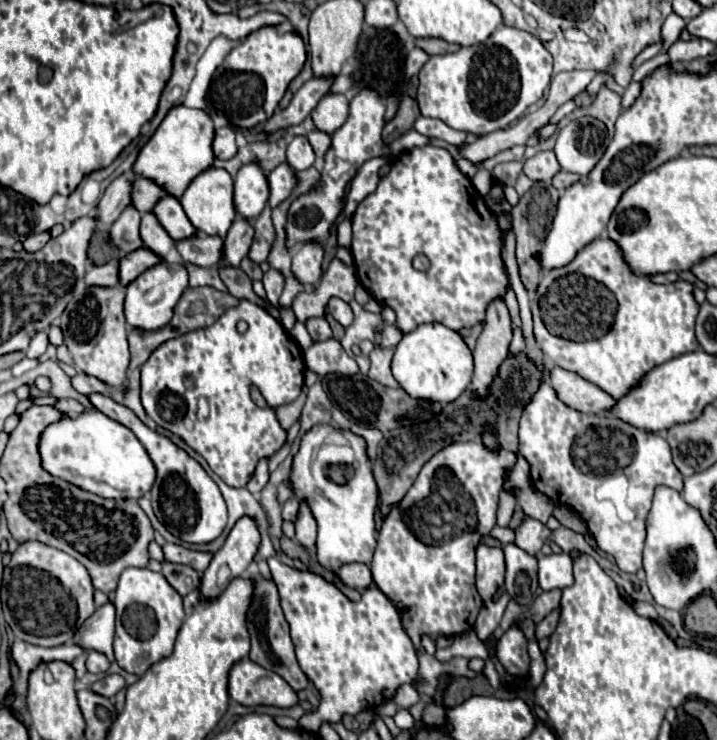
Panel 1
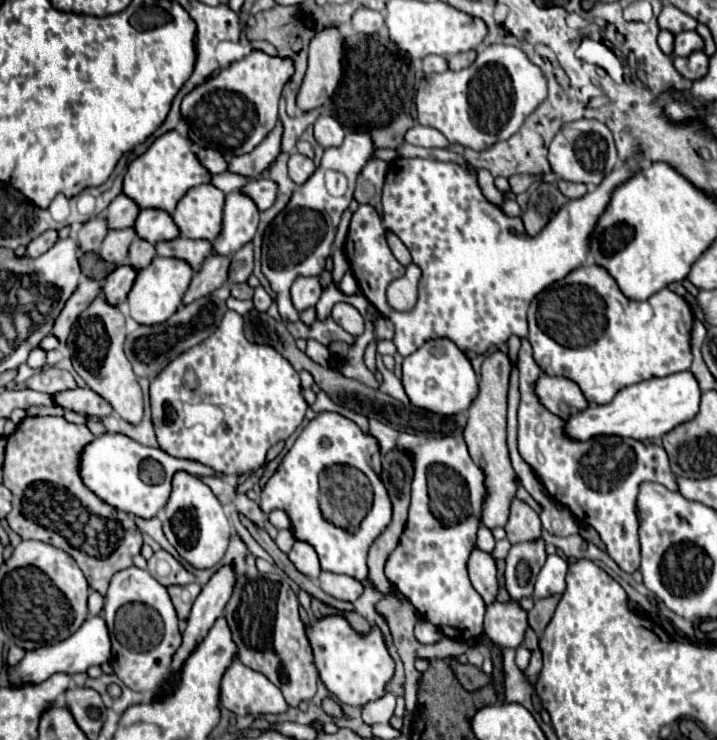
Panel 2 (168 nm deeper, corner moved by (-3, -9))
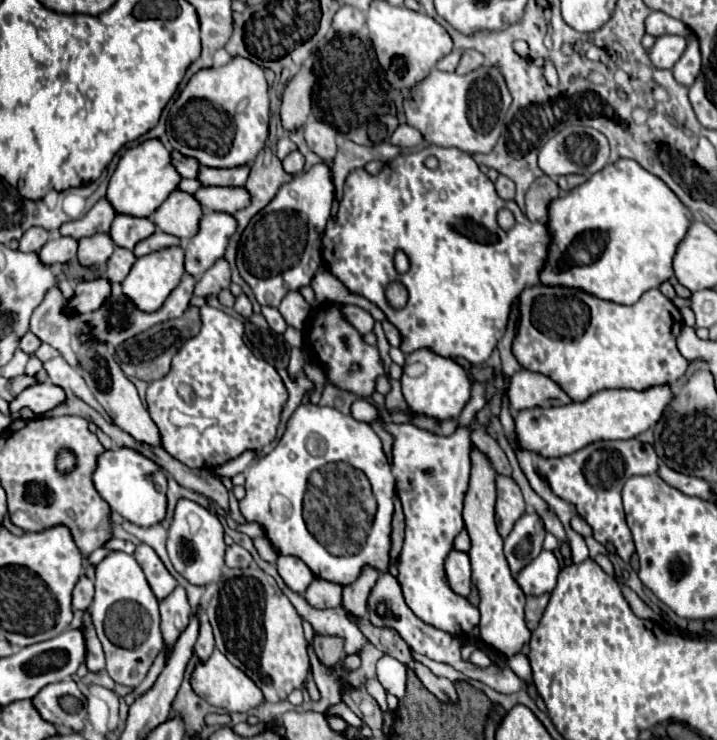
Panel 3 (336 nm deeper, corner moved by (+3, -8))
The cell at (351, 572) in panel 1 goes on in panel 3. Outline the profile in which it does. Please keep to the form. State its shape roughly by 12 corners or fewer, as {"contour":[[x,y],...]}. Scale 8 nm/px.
{"contour":[[315,578],[305,598],[317,608],[341,606],[341,584]]}

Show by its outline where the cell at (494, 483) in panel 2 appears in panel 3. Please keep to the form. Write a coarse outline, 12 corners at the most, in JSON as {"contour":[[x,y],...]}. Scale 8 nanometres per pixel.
{"contour":[[471,448],[463,522],[481,640],[505,656],[531,632],[495,528],[489,456]]}

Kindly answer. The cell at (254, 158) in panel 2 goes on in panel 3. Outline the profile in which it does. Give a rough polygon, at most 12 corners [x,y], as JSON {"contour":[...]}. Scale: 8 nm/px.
{"contour":[[201,168],[203,186],[243,186],[245,168]]}

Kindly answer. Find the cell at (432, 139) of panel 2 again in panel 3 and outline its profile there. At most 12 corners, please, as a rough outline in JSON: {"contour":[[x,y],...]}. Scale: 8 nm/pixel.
{"contour":[[401,124],[391,144],[419,148],[425,138],[409,124]]}

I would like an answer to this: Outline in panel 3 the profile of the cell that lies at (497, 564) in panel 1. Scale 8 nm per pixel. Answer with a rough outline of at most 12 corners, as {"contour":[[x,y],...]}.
{"contour":[[453,550],[445,562],[449,586],[471,592],[471,562],[467,552]]}

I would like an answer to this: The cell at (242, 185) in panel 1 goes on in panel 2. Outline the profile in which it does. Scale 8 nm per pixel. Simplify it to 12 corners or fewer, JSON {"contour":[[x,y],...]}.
{"contour":[[235,191],[225,195],[213,253],[227,257],[253,239],[259,209]]}

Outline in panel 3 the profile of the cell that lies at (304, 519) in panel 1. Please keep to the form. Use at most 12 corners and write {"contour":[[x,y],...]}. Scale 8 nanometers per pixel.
{"contour":[[279,556],[277,570],[285,584],[303,594],[313,572],[295,556]]}

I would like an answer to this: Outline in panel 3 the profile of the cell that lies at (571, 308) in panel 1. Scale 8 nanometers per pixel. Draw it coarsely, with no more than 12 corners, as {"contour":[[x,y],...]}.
{"contour":[[579,288],[519,296],[513,354],[575,402],[677,382],[683,318]]}

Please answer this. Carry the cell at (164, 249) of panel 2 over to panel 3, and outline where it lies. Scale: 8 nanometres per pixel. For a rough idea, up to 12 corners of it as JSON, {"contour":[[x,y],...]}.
{"contour":[[157,230],[135,246],[135,256],[145,256],[169,246],[179,246],[177,236]]}

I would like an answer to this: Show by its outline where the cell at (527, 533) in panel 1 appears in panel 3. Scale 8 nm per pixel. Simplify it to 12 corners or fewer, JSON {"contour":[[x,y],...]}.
{"contour":[[497,476],[497,530],[505,538],[525,514],[513,478]]}

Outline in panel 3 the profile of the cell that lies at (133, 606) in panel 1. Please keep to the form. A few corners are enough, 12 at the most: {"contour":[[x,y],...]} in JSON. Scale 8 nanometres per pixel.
{"contour":[[125,552],[87,610],[107,674],[135,688],[163,648],[159,600]]}

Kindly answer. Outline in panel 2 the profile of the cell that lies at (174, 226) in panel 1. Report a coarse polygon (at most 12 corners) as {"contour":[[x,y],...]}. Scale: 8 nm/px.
{"contour":[[141,209],[133,229],[149,243],[179,237],[161,209]]}

